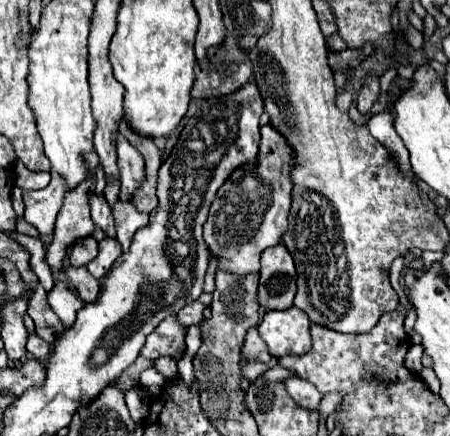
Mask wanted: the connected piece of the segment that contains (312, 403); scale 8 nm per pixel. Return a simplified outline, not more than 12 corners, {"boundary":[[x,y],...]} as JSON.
{"boundary":[[300,377],[284,379],[290,397],[304,409],[318,409],[322,395]]}

